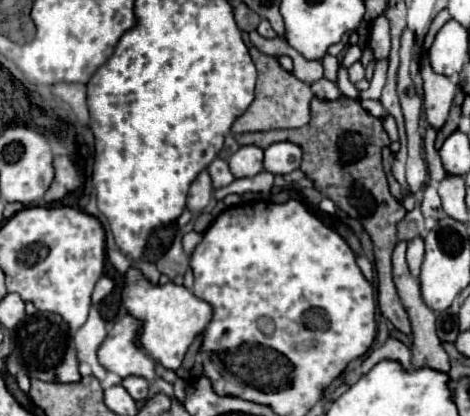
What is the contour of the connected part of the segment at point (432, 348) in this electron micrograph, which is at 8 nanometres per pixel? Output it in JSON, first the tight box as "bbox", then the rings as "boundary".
{"bbox":[393,243,449,373],"boundary":[[[397,243],[395,251],[393,251],[393,281],[395,281],[397,293],[401,297],[401,303],[403,303],[405,311],[407,311],[407,315],[409,315],[411,329],[413,329],[413,347],[411,347],[413,367],[433,367],[433,369],[449,373],[449,355],[445,353],[441,341],[435,335],[435,319],[437,317],[435,317],[435,313],[421,299],[419,283],[417,283],[417,279],[411,277],[409,269],[407,269],[407,263],[405,263],[405,249],[407,249],[405,243]]]}

